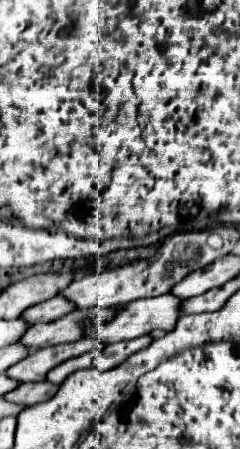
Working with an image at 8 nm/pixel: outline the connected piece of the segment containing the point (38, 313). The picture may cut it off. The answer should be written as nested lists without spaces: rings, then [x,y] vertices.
[[[56,295],[52,299],[48,299],[46,303],[38,303],[32,305],[24,311],[24,319],[34,325],[34,323],[48,323],[48,321],[56,321],[64,315],[68,315],[74,309],[74,303],[64,299],[64,295]]]

